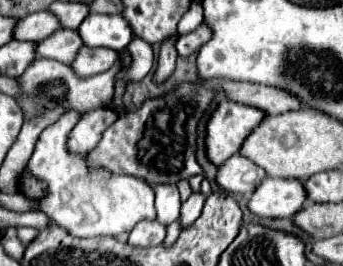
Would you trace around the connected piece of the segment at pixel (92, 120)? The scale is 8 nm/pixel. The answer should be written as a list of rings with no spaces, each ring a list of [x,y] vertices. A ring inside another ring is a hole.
[[[97,107],[89,109],[81,115],[79,123],[71,129],[71,135],[67,139],[67,151],[71,153],[87,153],[91,151],[99,139],[101,133],[117,121],[117,113],[111,107]]]

